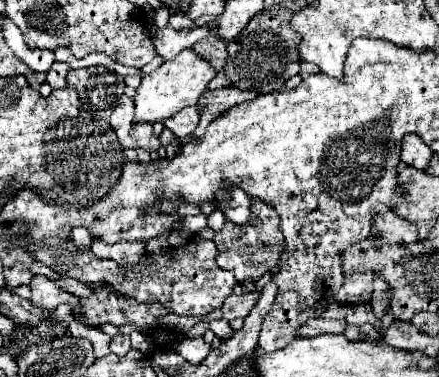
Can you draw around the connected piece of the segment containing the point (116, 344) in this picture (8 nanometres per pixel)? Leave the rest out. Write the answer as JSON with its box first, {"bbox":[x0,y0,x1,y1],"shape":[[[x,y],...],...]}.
{"bbox":[110,334,130,356],"shape":[[[116,334],[110,342],[110,352],[118,354],[118,356],[124,356],[126,352],[130,350],[130,336],[126,334]]]}

